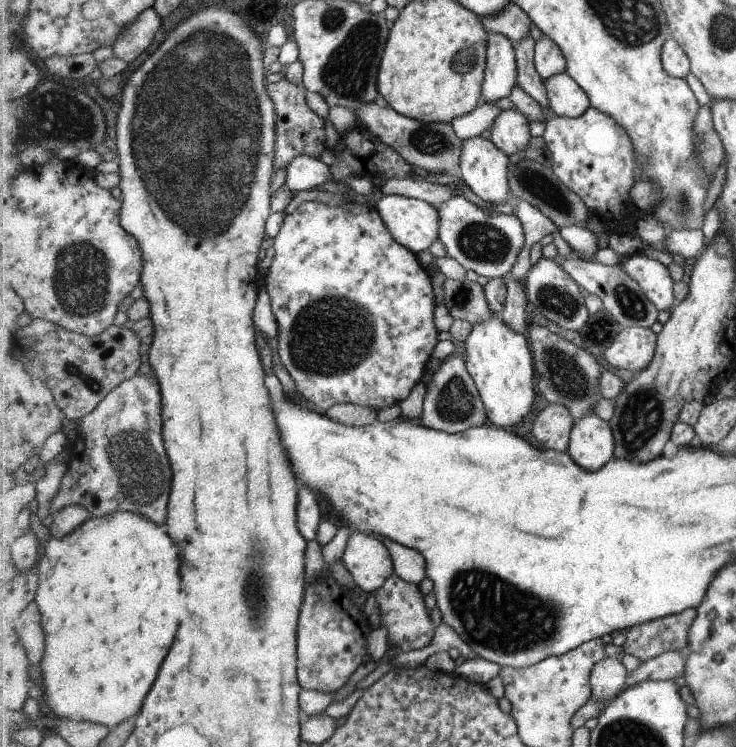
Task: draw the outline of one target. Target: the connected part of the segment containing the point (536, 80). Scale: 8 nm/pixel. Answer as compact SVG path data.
M528 34L524 40L513 45L517 58L517 84L540 104L540 108L548 110L546 88L534 64L535 39L535 36Z

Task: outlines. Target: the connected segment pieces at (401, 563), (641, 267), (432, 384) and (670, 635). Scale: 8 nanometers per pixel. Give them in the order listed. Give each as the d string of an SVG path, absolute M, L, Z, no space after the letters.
M377 537L376 539L382 541L390 555L393 556L394 573L398 575L398 578L419 586L426 577L424 556L416 550L404 548L404 546L400 546L400 544L387 538Z
M642 252L621 257L620 260L622 262L616 266L622 268L628 278L638 282L644 294L660 312L673 310L676 305L673 293L674 280L658 260L648 258Z
M448 357L438 368L438 372L428 378L423 406L420 424L426 428L442 430L448 434L458 434L468 428L486 424L486 409L472 376L468 374L464 357Z
M688 608L682 614L666 616L625 630L624 653L644 662L664 653L682 650L686 646L686 632L694 616L696 610Z

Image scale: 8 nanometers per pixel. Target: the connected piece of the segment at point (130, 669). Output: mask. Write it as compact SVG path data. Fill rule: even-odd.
M120 510L111 512L102 516L91 517L78 530L64 536L64 538L56 538L50 534L49 530L40 528L38 536L42 543L42 556L39 562L39 578L40 590L38 590L38 606L42 610L42 626L46 632L46 656L42 662L42 674L44 674L44 684L42 688L45 693L45 700L49 707L47 711L51 711L61 719L68 718L76 722L90 721L106 724L110 728L115 729L124 721L134 718L144 706L144 700L148 696L148 692L152 690L158 672L176 640L176 630L178 624L190 622L194 618L196 612L214 612L214 610L196 610L192 608L192 602L188 598L188 594L184 592L184 576L182 576L182 557L178 552L178 546L174 542L174 538L168 534L168 530L164 526L154 524L152 520L144 518L144 514L136 514L136 512L128 512L128 510Z

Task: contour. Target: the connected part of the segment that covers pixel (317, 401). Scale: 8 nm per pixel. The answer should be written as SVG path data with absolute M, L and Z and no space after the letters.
M318 201L302 203L293 213L284 216L280 231L274 240L275 256L268 273L265 276L266 290L270 296L271 308L278 325L278 358L284 364L284 368L290 372L294 380L295 390L310 402L318 412L326 412L334 404L360 404L370 408L388 408L408 398L414 384L422 378L424 366L428 364L428 358L432 356L437 347L437 336L440 331L432 322L434 304L432 304L432 284L416 256L406 250L404 246L394 240L389 229L382 222L381 214L376 208L367 204L353 202L342 203L339 206L329 206Z

